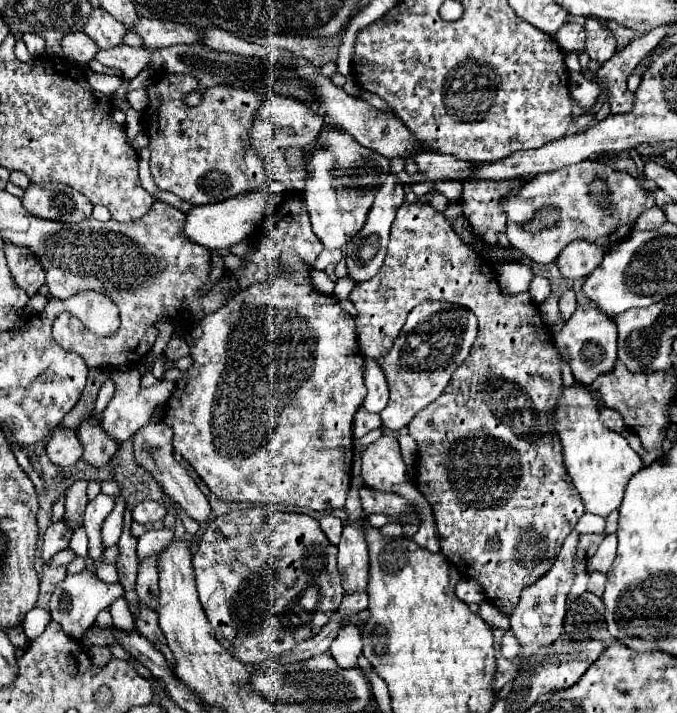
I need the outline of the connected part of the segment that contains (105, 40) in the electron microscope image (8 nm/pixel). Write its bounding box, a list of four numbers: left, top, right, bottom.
[84,7,128,49]

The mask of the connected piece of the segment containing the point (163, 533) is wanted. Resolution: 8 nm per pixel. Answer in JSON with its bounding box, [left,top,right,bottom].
[138,529,174,561]

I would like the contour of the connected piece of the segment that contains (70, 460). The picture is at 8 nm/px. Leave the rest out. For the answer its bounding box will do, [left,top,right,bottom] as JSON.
[46,427,82,467]

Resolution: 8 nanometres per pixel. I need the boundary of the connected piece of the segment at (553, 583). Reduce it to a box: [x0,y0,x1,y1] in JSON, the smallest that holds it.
[510,531,580,661]

